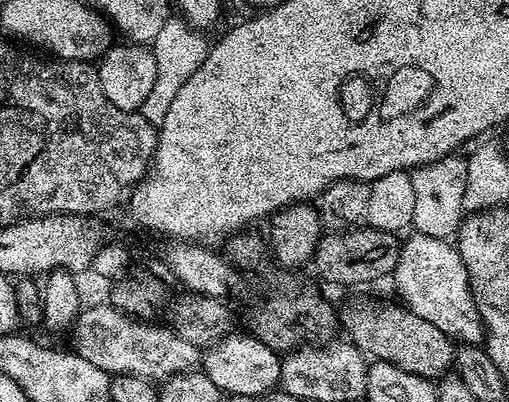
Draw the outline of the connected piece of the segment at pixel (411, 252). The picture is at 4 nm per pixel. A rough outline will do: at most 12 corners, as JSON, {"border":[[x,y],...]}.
{"border":[[403,238],[399,300],[460,343],[486,337],[445,239]]}

